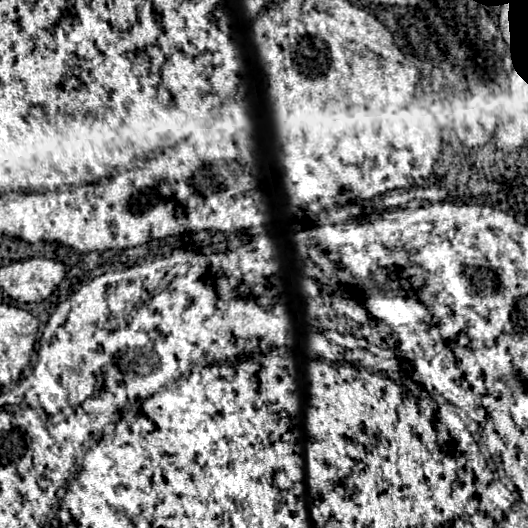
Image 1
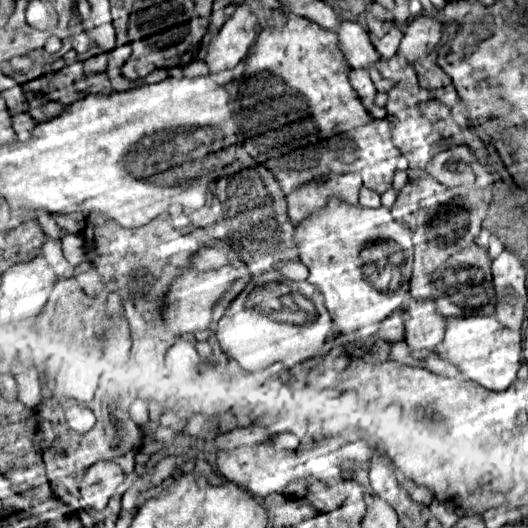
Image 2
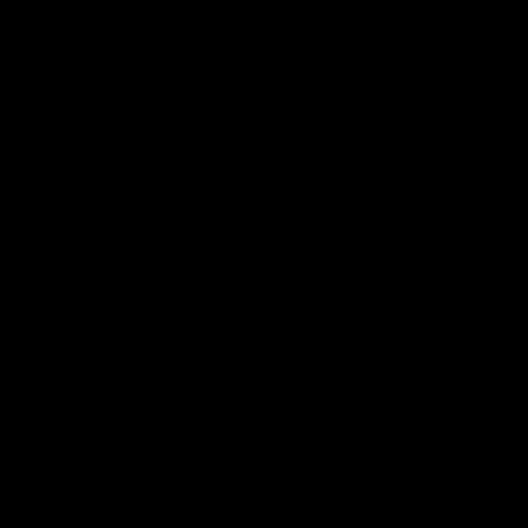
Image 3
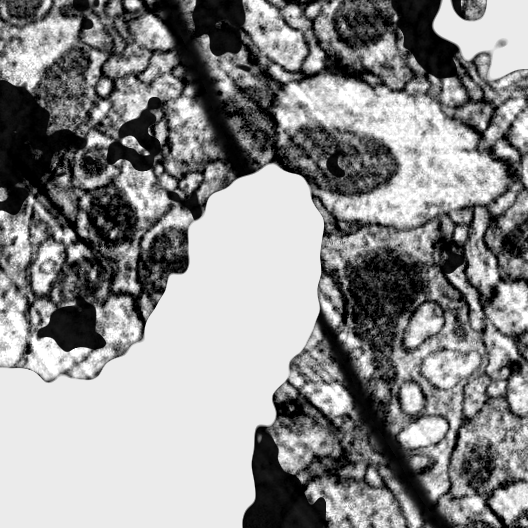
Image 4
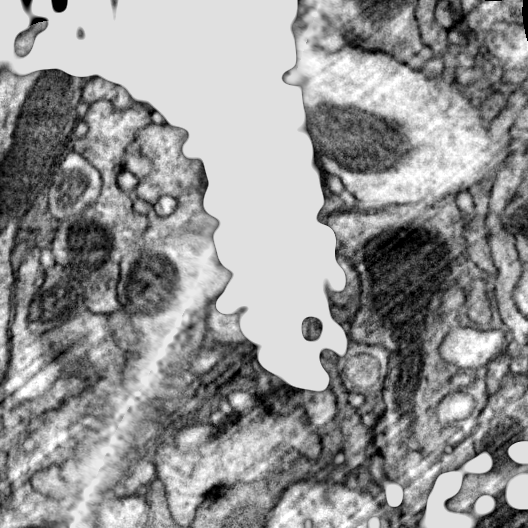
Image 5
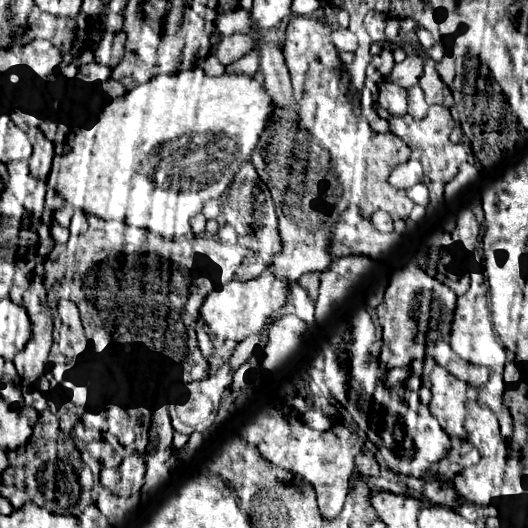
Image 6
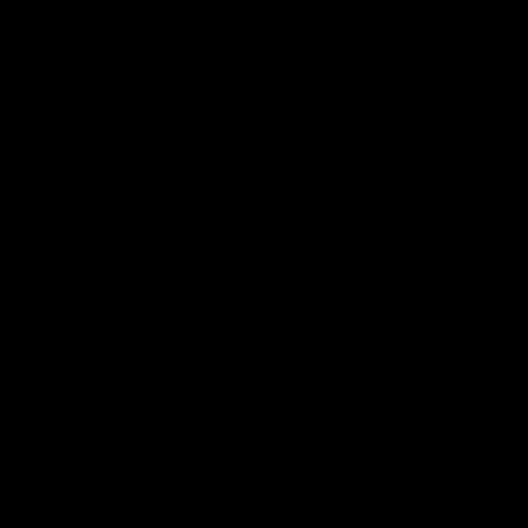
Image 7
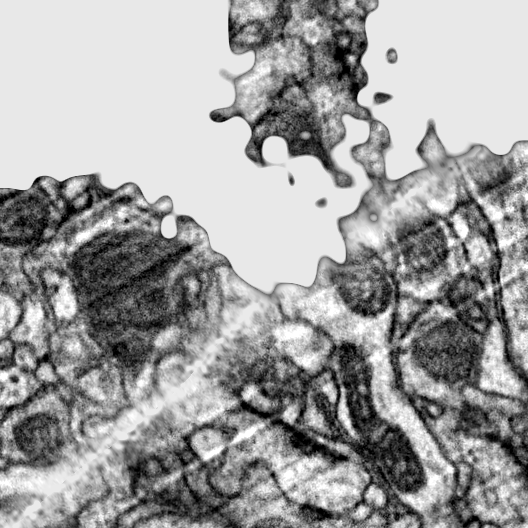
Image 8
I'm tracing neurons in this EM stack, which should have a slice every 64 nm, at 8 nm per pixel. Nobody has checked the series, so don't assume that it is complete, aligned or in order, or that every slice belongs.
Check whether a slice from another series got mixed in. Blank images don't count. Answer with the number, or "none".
1

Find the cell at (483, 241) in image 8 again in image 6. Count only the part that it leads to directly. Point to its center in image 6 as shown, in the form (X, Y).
(466, 236)

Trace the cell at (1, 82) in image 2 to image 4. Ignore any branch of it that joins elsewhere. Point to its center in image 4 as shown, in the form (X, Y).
(499, 127)

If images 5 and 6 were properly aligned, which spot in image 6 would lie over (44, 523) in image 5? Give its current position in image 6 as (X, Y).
(468, 497)

